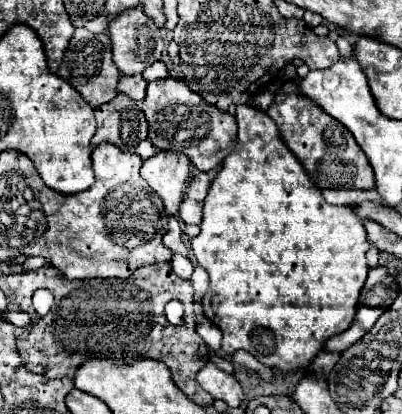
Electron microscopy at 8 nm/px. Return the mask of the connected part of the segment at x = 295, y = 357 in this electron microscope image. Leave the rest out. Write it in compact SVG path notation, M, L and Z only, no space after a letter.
M238 106L236 110L236 122L238 122L238 138L236 138L236 146L234 150L226 156L222 170L218 172L218 176L212 182L212 188L208 192L208 198L204 200L204 212L202 212L202 224L200 224L200 234L196 238L190 240L194 256L198 260L200 266L206 268L206 272L210 274L210 288L206 292L206 296L202 298L202 306L204 306L204 314L206 318L210 318L220 330L222 330L222 350L226 354L234 354L236 350L246 350L250 352L258 362L262 362L268 368L278 368L280 372L288 374L294 372L298 368L306 368L312 364L312 360L316 358L316 354L324 348L324 342L344 330L350 328L354 316L356 316L356 308L358 308L358 296L360 290L364 286L366 274L368 274L368 264L366 264L366 250L370 248L370 242L366 238L366 230L362 220L354 214L352 208L348 206L332 206L322 198L322 192L318 186L314 186L314 182L308 178L306 170L302 168L302 164L298 162L298 158L288 150L288 146L282 142L278 126L274 124L274 120L262 112L256 110L252 106Z

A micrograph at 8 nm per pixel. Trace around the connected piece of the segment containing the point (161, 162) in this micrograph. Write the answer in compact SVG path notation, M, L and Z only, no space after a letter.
M158 152L142 164L140 174L150 184L150 188L162 198L166 214L178 216L182 190L190 176L190 160L182 158L182 154Z

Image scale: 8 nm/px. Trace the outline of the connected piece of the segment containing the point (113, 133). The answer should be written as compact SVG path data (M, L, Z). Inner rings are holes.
M118 94L106 106L98 106L92 148L100 142L110 142L122 152L132 152L142 140L146 140L146 118L142 116L140 102Z

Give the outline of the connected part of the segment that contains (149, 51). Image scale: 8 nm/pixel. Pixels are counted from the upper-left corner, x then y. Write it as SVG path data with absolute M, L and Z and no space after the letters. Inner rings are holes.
M140 6L134 10L126 10L126 14L120 14L118 18L114 18L114 22L110 22L108 36L112 42L112 60L118 66L118 70L126 76L142 74L144 68L148 68L152 62L160 60L160 56L164 52L162 30L158 30L154 26L154 22L150 22L150 18L146 18L146 14L142 14Z

